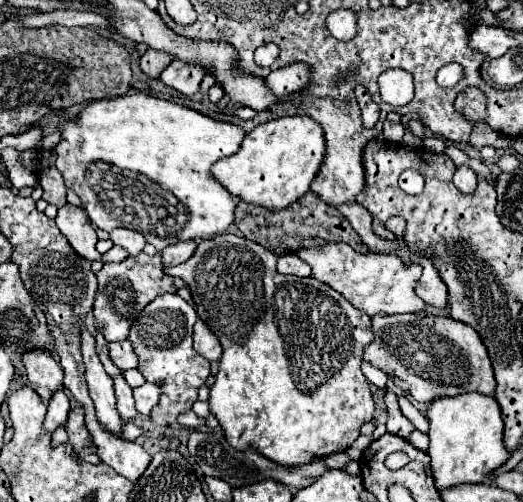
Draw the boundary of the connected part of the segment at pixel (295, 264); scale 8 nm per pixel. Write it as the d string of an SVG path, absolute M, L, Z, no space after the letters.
M286 253L278 257L278 271L284 275L310 277L310 265L306 265L306 261L302 261L296 253Z

